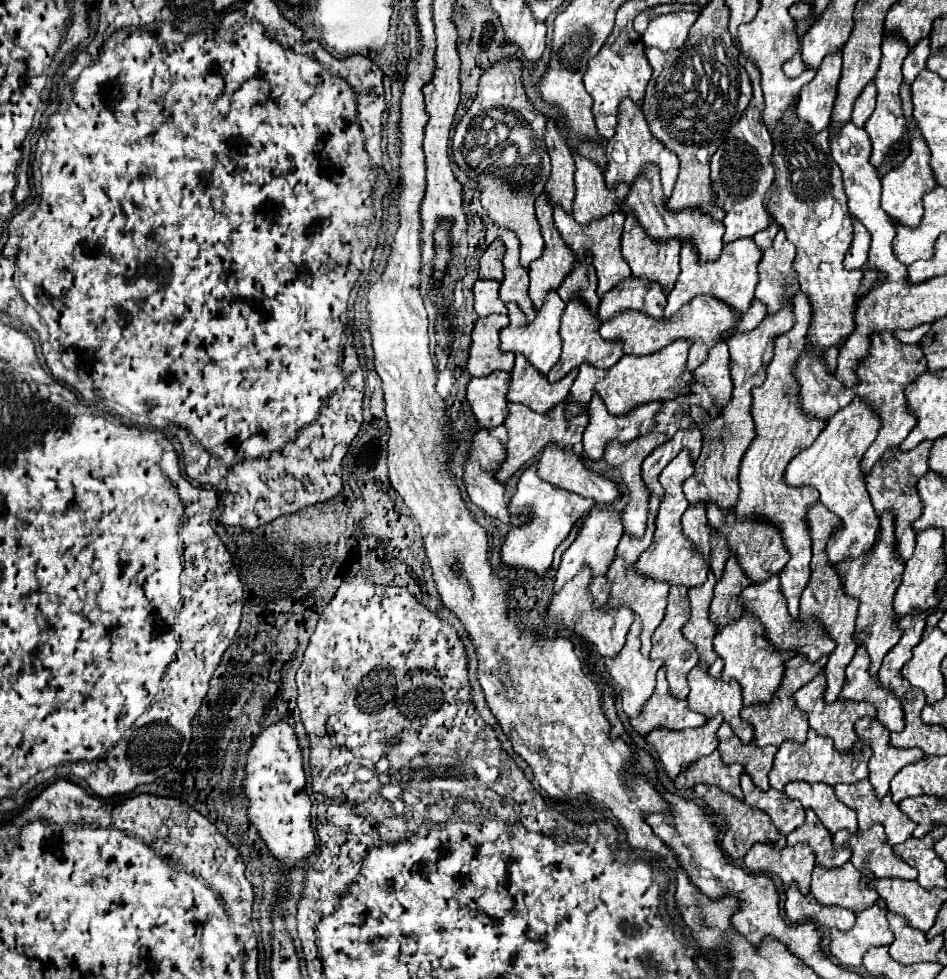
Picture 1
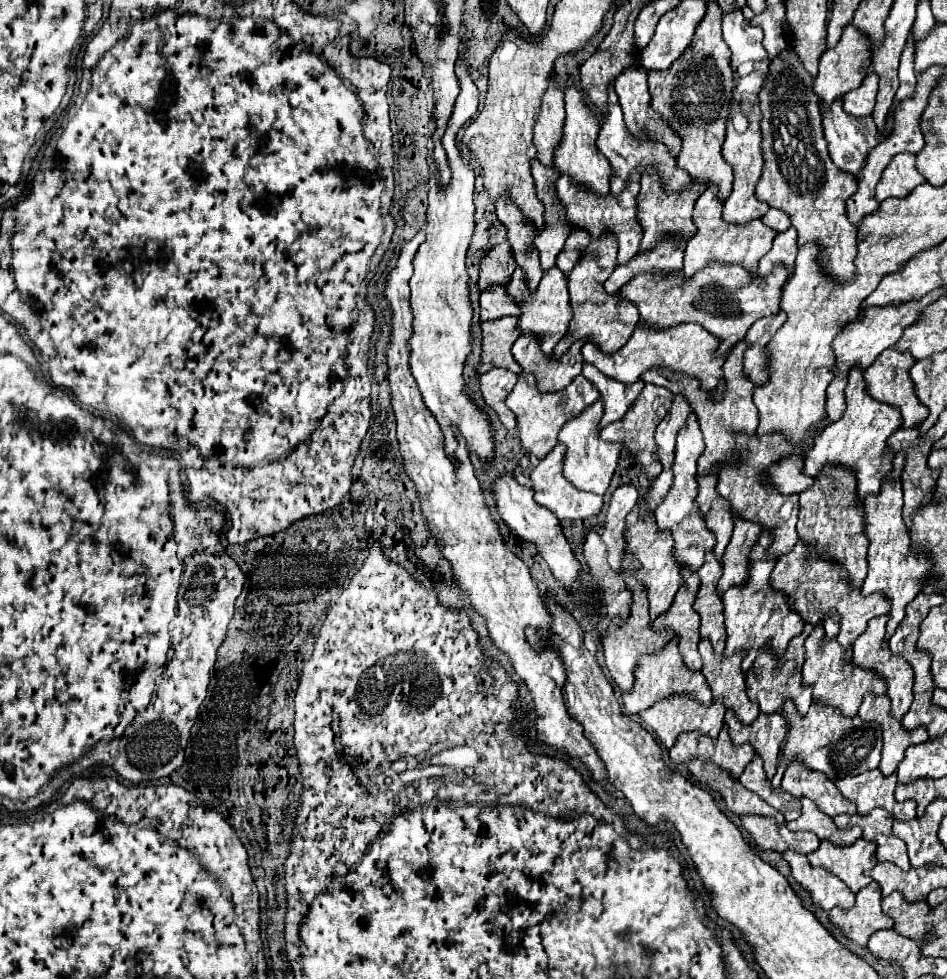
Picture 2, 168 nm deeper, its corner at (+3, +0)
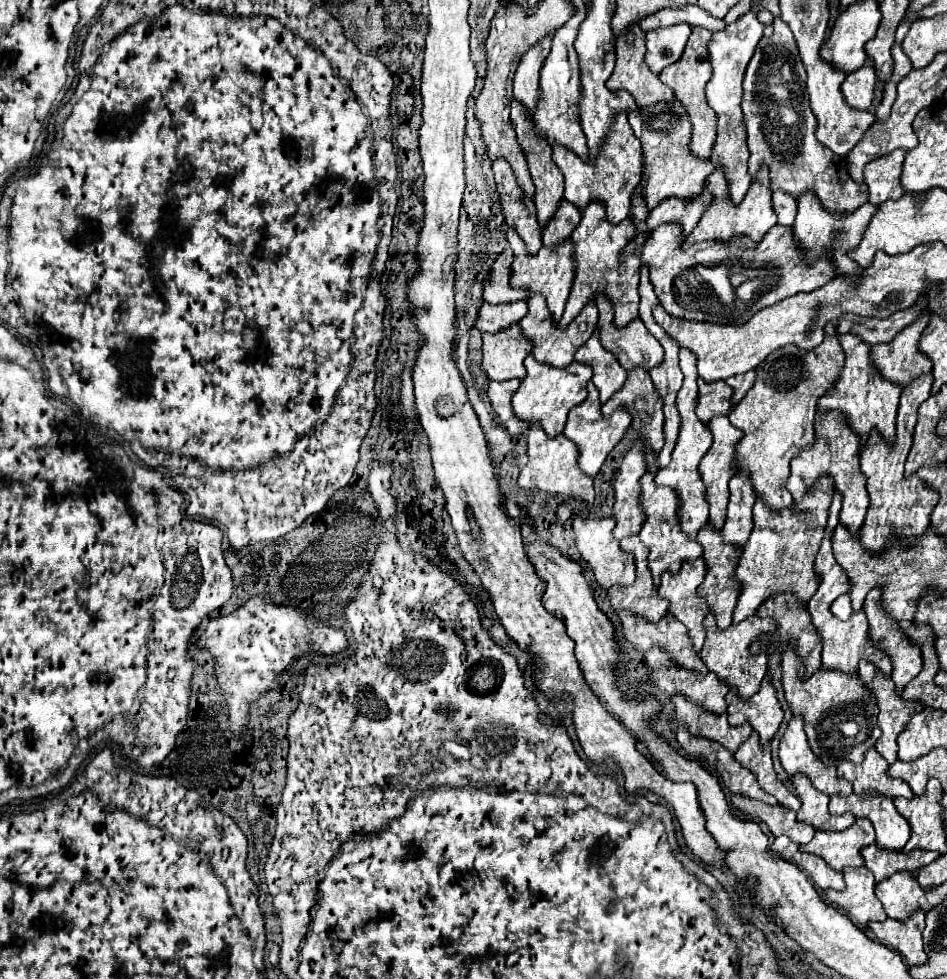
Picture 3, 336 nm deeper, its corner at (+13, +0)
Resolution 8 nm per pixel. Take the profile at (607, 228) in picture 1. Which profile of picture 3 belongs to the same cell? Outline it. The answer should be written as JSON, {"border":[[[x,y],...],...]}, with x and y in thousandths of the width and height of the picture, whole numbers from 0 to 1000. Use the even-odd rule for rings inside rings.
{"border":[[[653,117],[648,122],[648,134],[644,134],[644,142],[640,150],[636,150],[636,158],[625,164],[615,164],[602,152],[593,150],[591,146],[583,146],[583,160],[585,166],[591,171],[596,179],[596,201],[610,213],[617,213],[623,205],[631,203],[640,209],[640,220],[644,228],[655,228],[665,218],[665,199],[669,191],[676,187],[678,181],[678,150],[676,144],[669,140],[669,134],[661,122],[661,117]]]}

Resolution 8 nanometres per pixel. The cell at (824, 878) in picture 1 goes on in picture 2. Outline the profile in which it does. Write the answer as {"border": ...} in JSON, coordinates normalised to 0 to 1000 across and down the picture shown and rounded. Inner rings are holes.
{"border":[[[906,857],[898,865],[883,865],[870,859],[860,871],[853,873],[853,879],[857,886],[874,888],[874,892],[889,898],[900,912],[906,912],[921,900],[917,886],[925,884],[923,867],[923,861],[917,861],[912,857]]]}

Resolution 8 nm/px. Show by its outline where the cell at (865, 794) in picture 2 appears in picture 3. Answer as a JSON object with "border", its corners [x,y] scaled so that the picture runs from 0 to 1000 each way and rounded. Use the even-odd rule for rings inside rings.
{"border":[[[925,763],[914,767],[910,779],[887,779],[885,792],[893,794],[902,802],[902,810],[910,812],[917,806],[927,808],[929,812],[938,814],[963,814],[963,806],[955,796],[944,796],[936,792],[938,779],[931,777],[931,771],[927,771]]]}

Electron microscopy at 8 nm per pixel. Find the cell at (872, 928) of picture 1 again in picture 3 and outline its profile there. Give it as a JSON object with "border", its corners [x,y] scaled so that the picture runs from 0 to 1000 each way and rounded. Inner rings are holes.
{"border":[[[917,886],[893,888],[891,890],[893,906],[889,910],[870,910],[872,918],[883,926],[891,928],[893,935],[906,945],[914,947],[919,941],[936,941],[929,920],[923,914],[923,894]]]}

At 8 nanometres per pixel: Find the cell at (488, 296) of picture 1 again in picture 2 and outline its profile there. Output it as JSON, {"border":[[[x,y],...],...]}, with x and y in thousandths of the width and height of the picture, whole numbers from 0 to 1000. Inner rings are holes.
{"border":[[[515,293],[507,299],[507,328],[526,326],[532,322],[549,322],[547,312],[532,299],[532,293]]]}

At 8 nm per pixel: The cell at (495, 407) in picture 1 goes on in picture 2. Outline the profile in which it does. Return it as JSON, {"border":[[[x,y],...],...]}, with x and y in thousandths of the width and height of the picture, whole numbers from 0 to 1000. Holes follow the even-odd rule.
{"border":[[[520,377],[520,379],[507,383],[509,406],[511,406],[513,414],[524,420],[528,432],[534,438],[543,438],[545,436],[545,426],[532,412],[534,403],[543,397],[545,389],[547,389],[547,383],[541,381],[541,379],[534,379],[534,377]]]}

